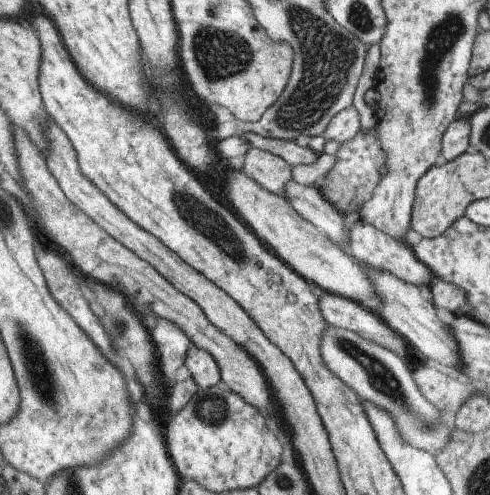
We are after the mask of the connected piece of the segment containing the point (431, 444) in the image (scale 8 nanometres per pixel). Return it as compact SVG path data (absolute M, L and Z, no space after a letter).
M325 325L320 334L319 350L323 364L359 398L370 400L394 416L396 429L403 440L433 454L447 440L450 428L439 420L438 410L423 398L413 382L405 360L355 332Z

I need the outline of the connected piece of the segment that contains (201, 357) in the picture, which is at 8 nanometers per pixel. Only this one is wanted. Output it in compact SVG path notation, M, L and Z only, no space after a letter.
M193 342L190 344L186 365L201 389L208 389L222 380L222 372L215 357Z

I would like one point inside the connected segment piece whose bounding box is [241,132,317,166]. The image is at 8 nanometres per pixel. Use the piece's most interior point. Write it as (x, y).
(288, 149)

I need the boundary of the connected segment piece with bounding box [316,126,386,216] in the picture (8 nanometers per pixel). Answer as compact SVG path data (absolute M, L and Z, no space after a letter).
M375 126L367 132L359 130L352 139L338 143L333 156L333 166L322 176L316 188L343 216L349 213L354 215L372 197L373 189L382 177L379 168L386 164L386 156L378 141Z

